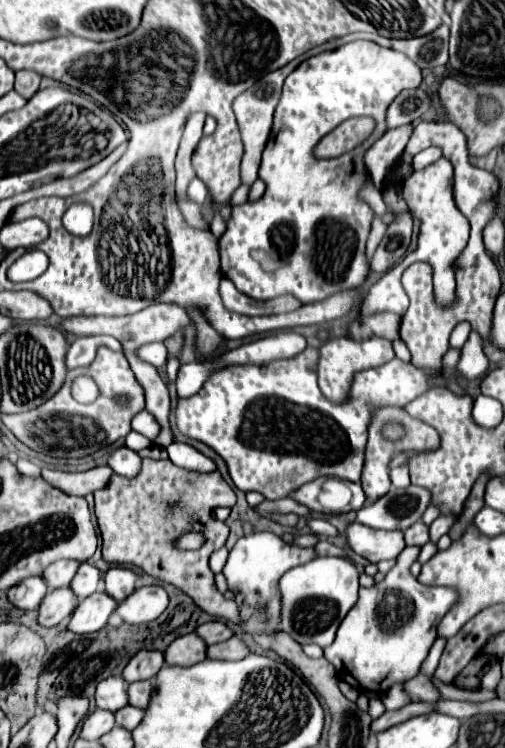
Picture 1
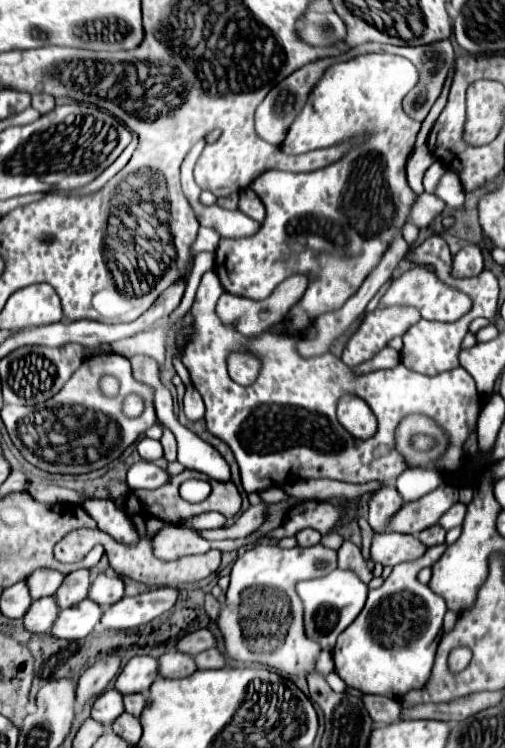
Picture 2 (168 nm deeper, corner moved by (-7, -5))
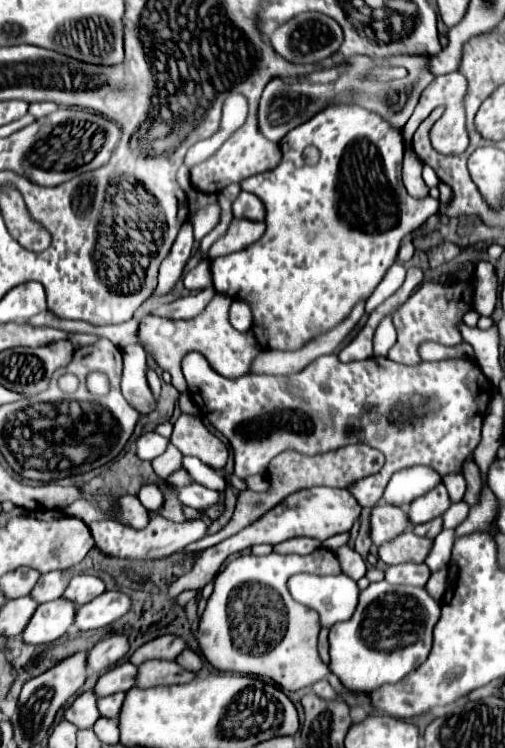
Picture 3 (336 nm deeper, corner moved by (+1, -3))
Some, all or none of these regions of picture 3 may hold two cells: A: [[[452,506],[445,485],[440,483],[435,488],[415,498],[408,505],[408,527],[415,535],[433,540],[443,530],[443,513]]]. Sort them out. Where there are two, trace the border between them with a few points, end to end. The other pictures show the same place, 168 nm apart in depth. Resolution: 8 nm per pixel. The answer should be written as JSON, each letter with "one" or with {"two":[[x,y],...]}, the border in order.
{"A":{"two":[[441,517],[433,517],[411,528]]}}

